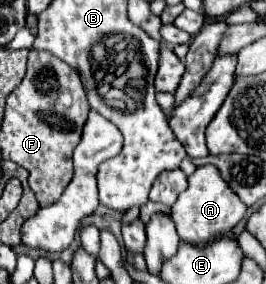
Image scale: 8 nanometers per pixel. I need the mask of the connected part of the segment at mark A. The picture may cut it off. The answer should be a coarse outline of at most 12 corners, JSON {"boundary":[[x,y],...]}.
{"boundary":[[215,165],[197,167],[171,207],[181,241],[231,231],[247,207]]}

